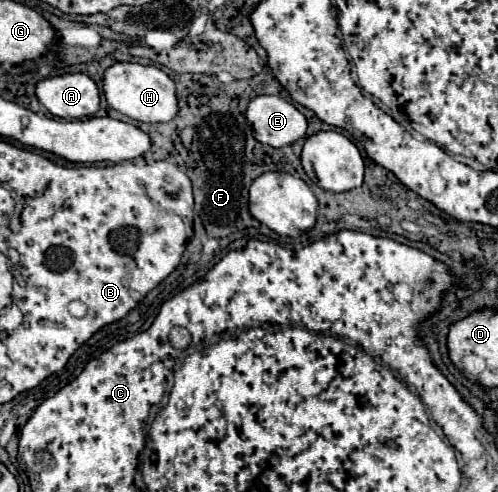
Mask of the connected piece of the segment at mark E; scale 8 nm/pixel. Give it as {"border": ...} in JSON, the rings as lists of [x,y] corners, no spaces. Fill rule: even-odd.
{"border":[[[275,95],[253,97],[247,105],[247,121],[253,127],[255,139],[271,147],[293,145],[307,131],[305,115]]]}

